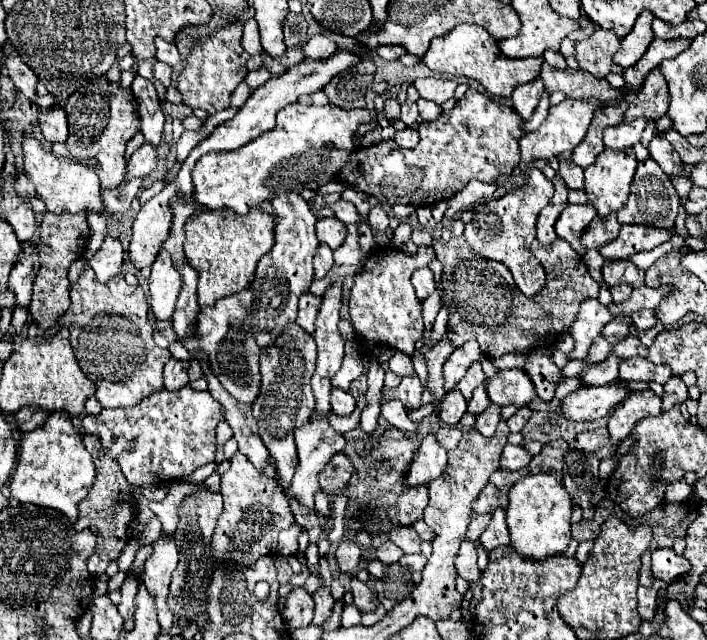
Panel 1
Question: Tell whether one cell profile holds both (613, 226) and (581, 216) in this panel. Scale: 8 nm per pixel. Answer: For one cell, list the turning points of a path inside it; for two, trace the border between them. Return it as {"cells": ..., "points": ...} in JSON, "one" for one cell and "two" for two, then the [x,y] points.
{"cells":"two","points":[[586,249],[580,243],[579,238],[583,230],[591,223],[591,220],[598,215]]}

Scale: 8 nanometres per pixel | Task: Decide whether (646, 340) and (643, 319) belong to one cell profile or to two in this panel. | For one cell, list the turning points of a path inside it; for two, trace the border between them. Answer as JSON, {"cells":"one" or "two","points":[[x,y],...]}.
{"cells":"two","points":[[637,329],[648,330],[649,328],[655,326],[658,319]]}

